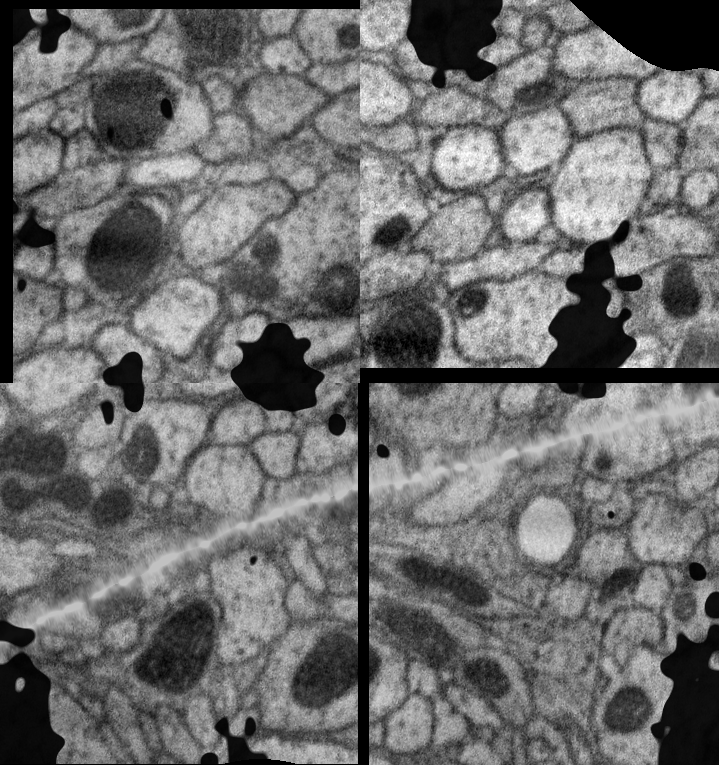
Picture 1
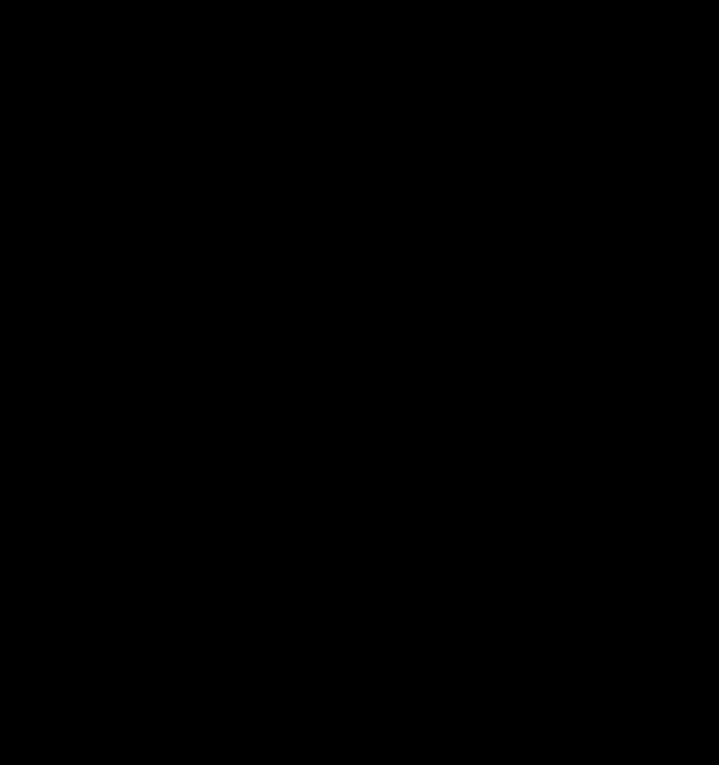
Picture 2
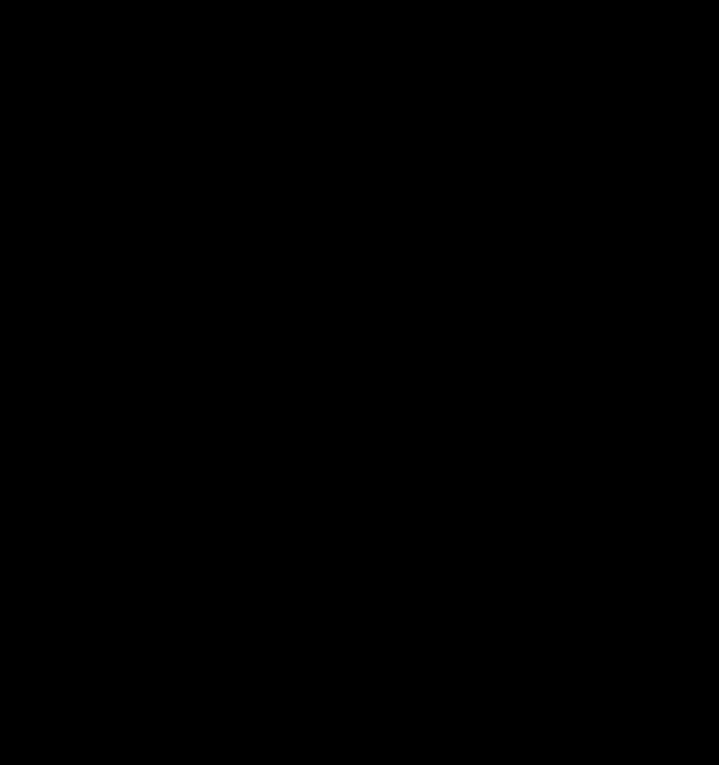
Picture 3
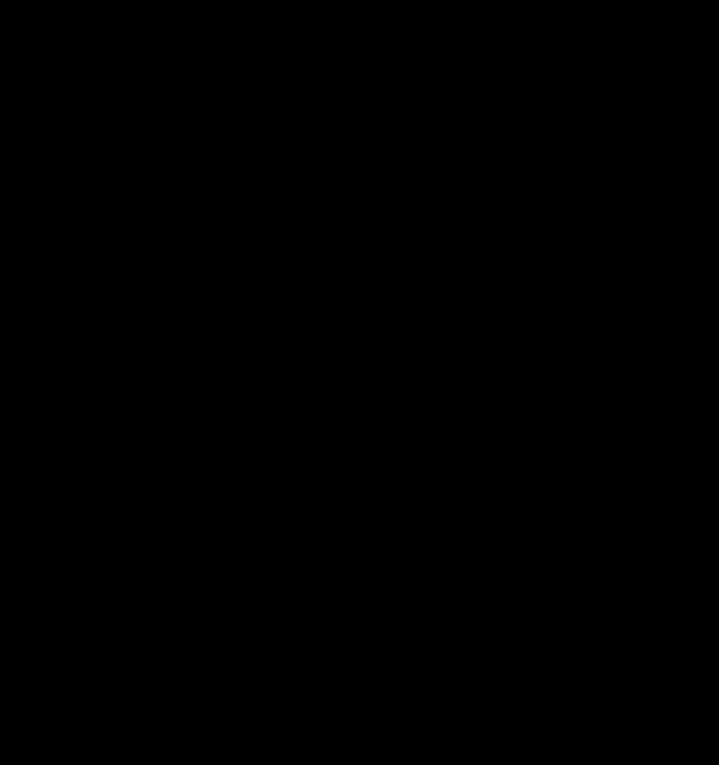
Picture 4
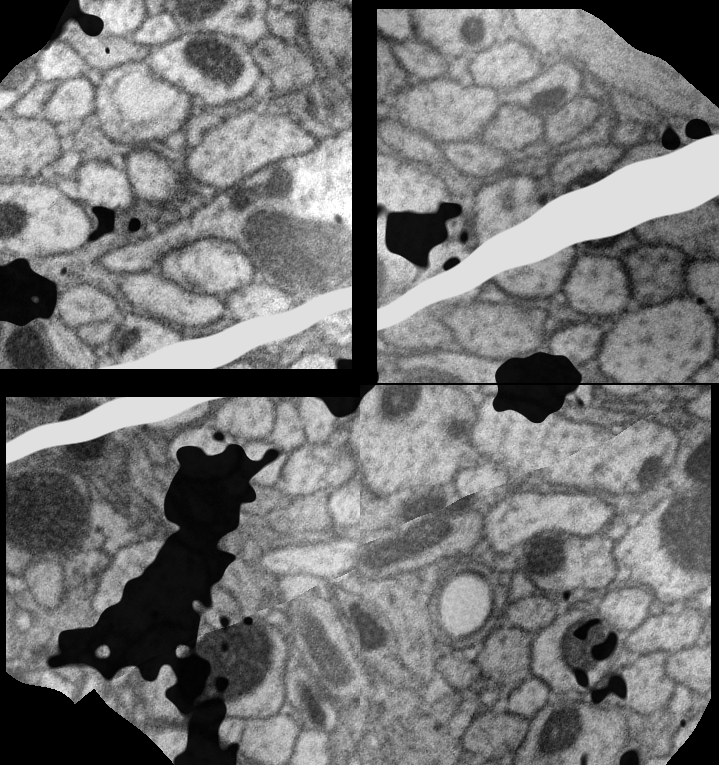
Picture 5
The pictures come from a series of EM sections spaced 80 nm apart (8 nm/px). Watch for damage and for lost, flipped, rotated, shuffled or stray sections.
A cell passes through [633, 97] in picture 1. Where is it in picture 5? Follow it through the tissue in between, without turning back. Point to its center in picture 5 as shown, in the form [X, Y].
[656, 273]

